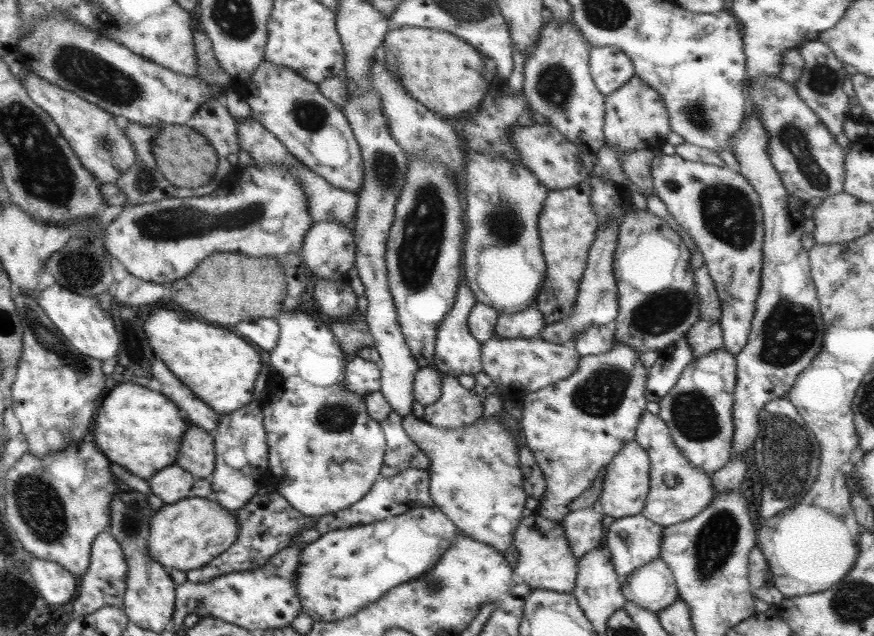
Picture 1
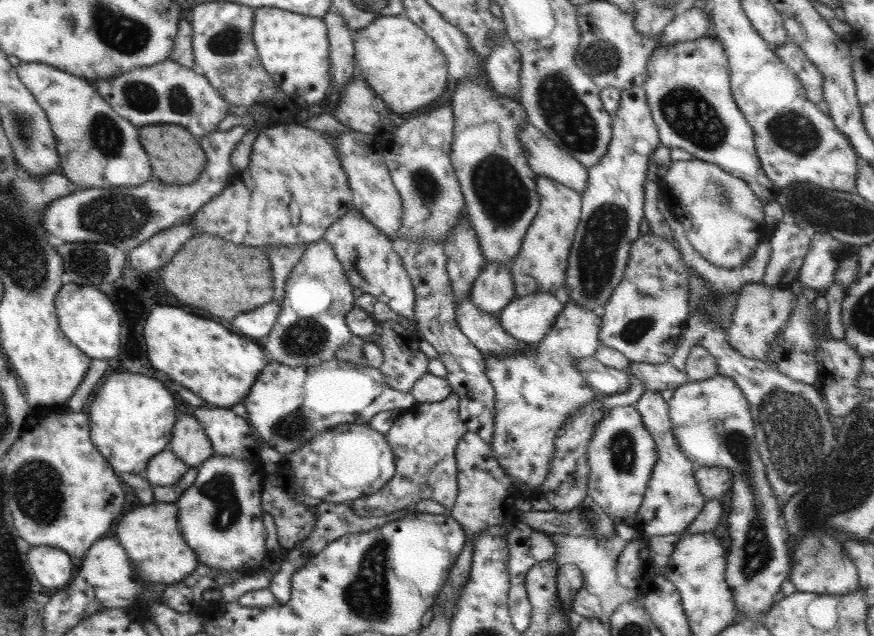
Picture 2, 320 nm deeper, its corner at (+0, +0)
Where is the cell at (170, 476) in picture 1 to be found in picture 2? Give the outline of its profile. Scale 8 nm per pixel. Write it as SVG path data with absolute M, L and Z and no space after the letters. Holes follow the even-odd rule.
M162 450L152 456L142 476L153 486L172 486L179 482L189 466L172 451Z

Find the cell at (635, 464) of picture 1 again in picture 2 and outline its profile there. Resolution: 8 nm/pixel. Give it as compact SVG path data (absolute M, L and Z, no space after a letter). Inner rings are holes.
M635 405L608 409L604 417L587 446L590 467L587 494L616 524L632 525L658 460L656 443L644 428Z

